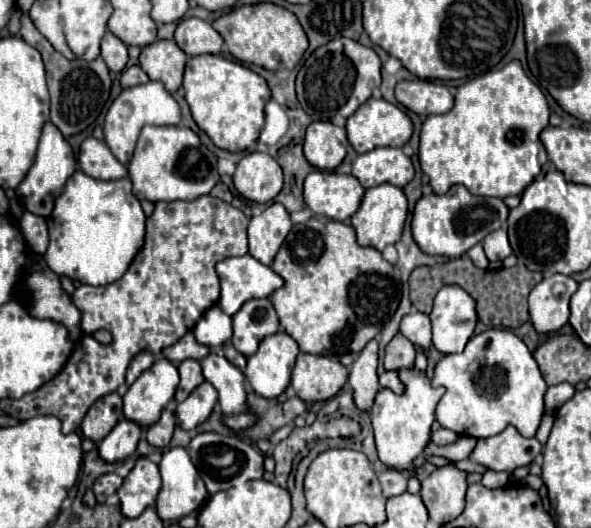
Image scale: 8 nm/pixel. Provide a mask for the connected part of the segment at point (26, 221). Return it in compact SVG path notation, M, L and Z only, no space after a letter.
M29 211L23 213L23 217L19 219L19 227L21 233L25 237L27 247L35 253L35 255L43 255L47 245L49 245L49 235L47 235L47 223L43 217L37 217Z

